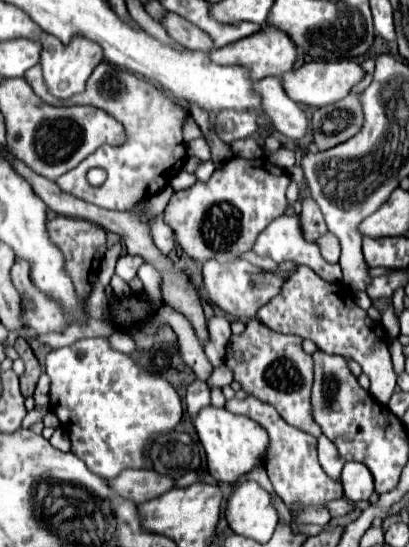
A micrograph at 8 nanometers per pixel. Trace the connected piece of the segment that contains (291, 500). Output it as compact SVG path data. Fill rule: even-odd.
M249 396L245 400L233 398L233 400L225 402L225 408L229 412L241 412L241 414L249 416L251 420L255 420L257 424L261 424L267 430L269 446L267 446L263 464L265 464L265 470L269 474L275 494L285 502L285 506L291 512L295 512L295 524L297 526L301 526L301 524L325 526L331 520L327 504L331 500L343 498L343 486L337 480L331 480L319 466L317 440L311 434L289 426L271 404L261 402L259 398L253 398L253 396Z

